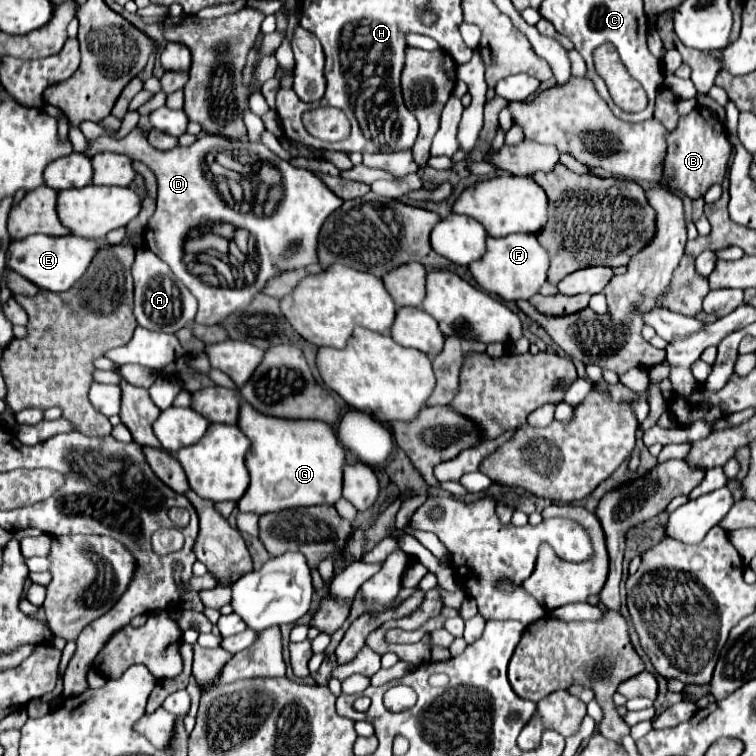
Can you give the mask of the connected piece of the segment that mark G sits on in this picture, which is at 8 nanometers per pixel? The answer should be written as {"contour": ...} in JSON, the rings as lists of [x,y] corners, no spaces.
{"contour":[[[243,403],[237,425],[251,441],[251,451],[245,455],[251,483],[237,503],[239,511],[263,515],[293,507],[335,505],[341,497],[345,449],[327,423],[315,419],[273,419]]]}

